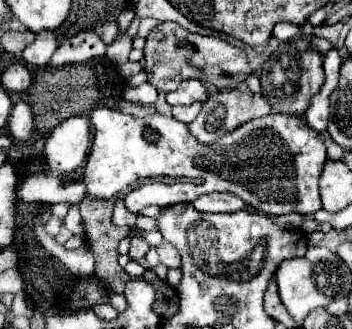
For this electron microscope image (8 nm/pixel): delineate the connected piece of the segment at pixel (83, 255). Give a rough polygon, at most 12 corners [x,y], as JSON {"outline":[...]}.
{"outline":[[49,206],[35,220],[35,234],[45,250],[57,256],[77,278],[93,274],[89,248],[67,250],[43,232]]}

